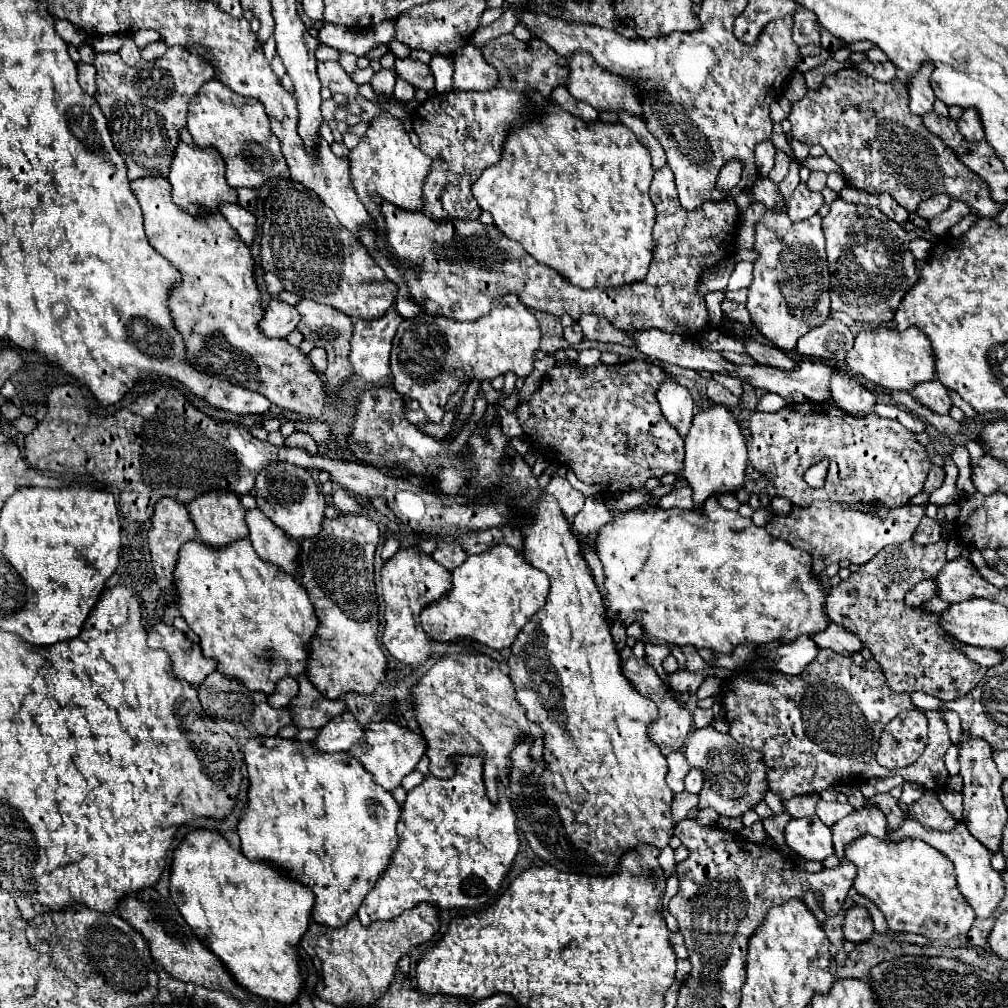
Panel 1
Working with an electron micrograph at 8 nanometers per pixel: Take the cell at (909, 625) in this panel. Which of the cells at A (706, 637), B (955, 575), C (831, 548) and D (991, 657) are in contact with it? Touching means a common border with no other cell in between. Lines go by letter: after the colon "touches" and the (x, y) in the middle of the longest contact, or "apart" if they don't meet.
A: touches (824, 607)
B: touches (939, 569)
C: touches (885, 547)
D: touches (961, 651)

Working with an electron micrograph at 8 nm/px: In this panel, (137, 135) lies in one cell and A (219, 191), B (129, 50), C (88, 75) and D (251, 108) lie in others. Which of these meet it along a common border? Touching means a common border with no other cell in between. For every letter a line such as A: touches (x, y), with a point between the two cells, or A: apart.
A: touches (171, 158)
B: touches (127, 63)
C: touches (95, 78)
D: touches (193, 97)

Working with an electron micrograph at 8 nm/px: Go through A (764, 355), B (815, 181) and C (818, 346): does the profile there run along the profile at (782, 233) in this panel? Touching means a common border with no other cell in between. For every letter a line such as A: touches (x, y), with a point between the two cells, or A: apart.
A: touches (778, 348)
B: apart
C: touches (811, 329)

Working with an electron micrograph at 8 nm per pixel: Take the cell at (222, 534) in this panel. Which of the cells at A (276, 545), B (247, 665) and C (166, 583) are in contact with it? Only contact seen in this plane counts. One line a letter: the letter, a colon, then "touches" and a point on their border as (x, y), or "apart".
A: touches (246, 524)
B: touches (221, 545)
C: touches (192, 521)

